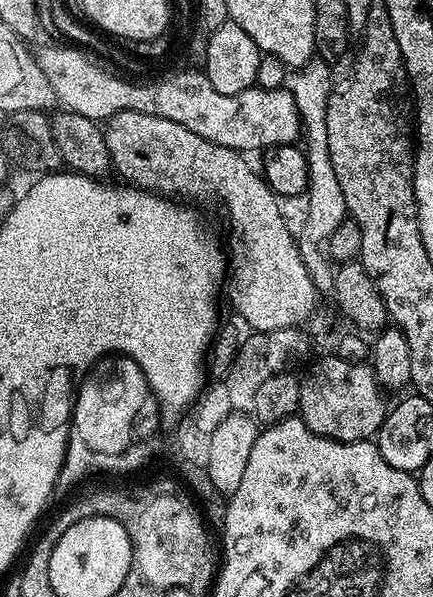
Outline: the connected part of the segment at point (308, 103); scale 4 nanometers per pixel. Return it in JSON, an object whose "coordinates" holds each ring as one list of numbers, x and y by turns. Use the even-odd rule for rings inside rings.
{"coordinates":[[313,57,305,66,290,69,285,76,285,86,295,100,295,106,301,117,303,131,303,149,307,160,307,176,309,187,305,189,305,227,301,234,296,235,297,247,301,253,303,264,323,292,332,291,334,263,327,253,327,243,331,236,335,236,335,228,339,228,347,221,349,209,347,200,343,200,343,188,339,188,339,179,335,177,335,168,331,168,331,152,327,152,327,104,335,92,333,74,330,63],[330,262,330,263,329,263]]}

